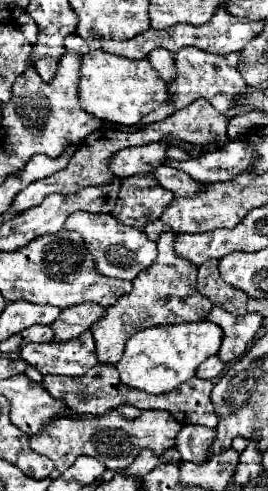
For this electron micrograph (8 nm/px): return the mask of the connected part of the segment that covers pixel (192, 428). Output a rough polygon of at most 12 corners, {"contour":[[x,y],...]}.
{"contour":[[187,424],[175,436],[185,462],[203,464],[217,432]]}

